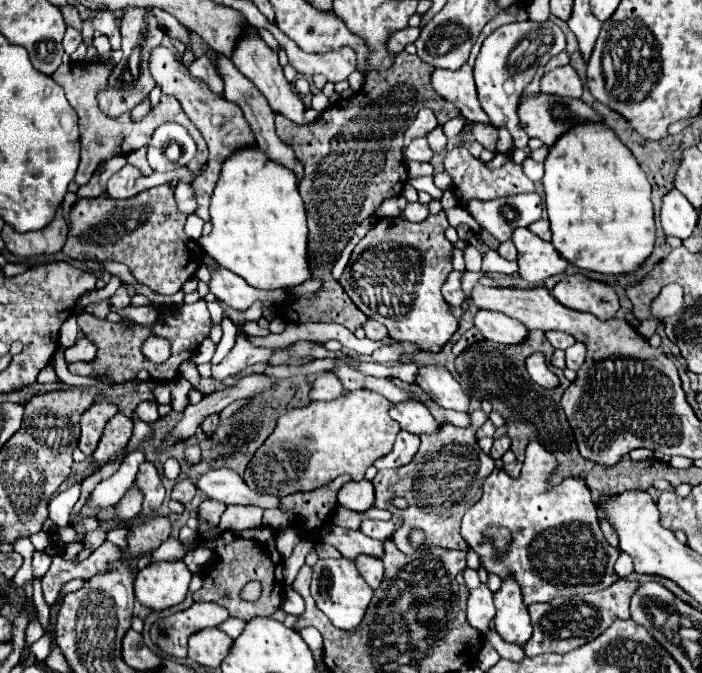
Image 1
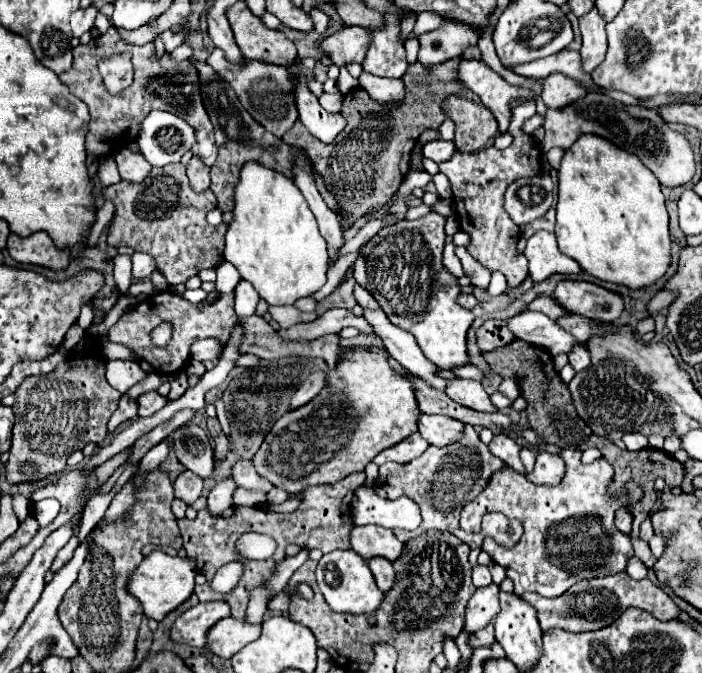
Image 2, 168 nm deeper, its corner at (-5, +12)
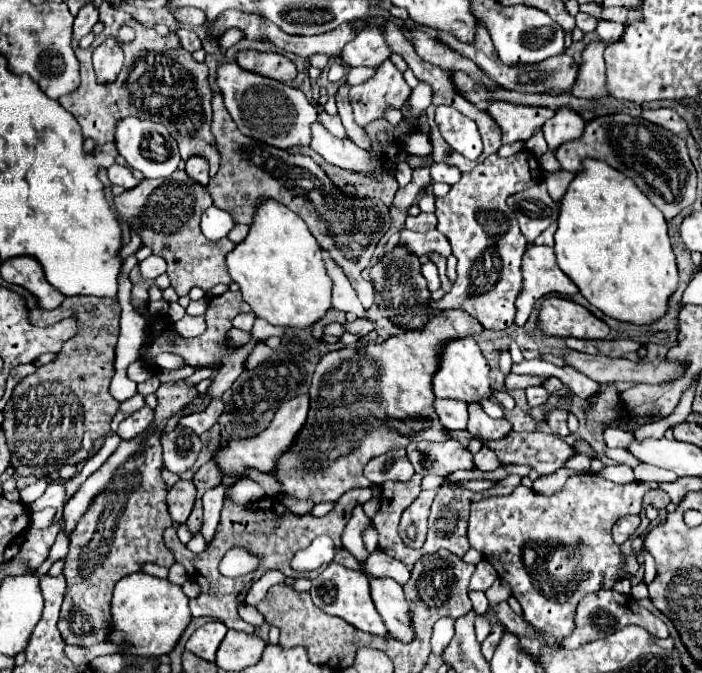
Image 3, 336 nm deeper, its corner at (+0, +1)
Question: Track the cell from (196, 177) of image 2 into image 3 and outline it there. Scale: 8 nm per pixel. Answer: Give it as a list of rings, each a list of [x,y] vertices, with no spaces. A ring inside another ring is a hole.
[[[191,157],[185,161],[185,171],[195,181],[207,185],[209,183],[209,163],[205,157]]]

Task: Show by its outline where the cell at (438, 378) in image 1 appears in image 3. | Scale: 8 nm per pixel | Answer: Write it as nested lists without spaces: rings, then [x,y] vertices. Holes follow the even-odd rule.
[[[469,405],[469,427],[467,431],[479,441],[499,441],[505,439],[513,427],[507,419],[491,419],[481,405]]]

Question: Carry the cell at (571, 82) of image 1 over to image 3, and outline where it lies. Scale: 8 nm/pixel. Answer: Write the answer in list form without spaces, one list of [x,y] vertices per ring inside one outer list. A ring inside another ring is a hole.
[[[561,107],[557,109],[555,117],[543,125],[543,135],[549,145],[549,151],[559,149],[563,143],[579,139],[583,135],[585,121],[571,109]]]

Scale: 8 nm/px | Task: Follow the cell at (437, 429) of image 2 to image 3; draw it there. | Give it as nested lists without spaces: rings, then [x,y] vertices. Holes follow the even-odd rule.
[[[455,439],[443,443],[411,443],[407,447],[407,459],[415,467],[415,473],[419,473],[421,477],[437,475],[441,479],[447,479],[459,469],[475,469],[473,455]]]

